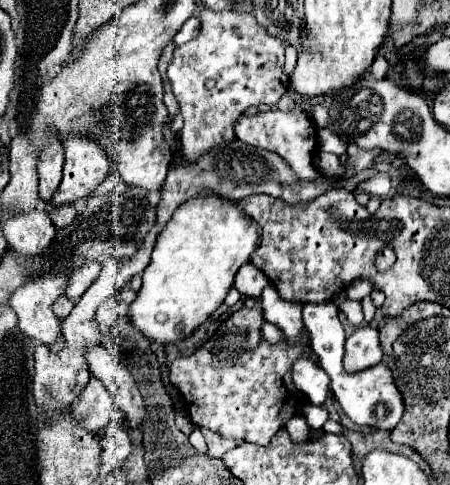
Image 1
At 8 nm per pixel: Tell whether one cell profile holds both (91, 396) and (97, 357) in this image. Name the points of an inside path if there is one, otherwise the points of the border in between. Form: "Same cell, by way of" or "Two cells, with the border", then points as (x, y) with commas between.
Two cells, with the border (91, 376), (98, 378), (107, 387), (107, 390), (109, 391), (109, 394), (111, 394), (113, 402), (115, 402), (115, 406), (117, 406), (117, 410)

